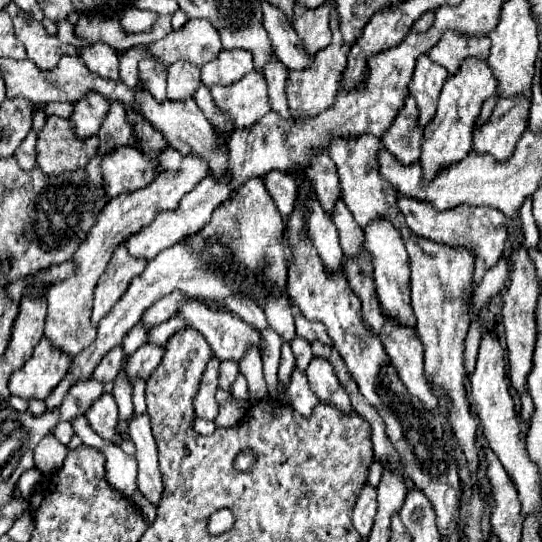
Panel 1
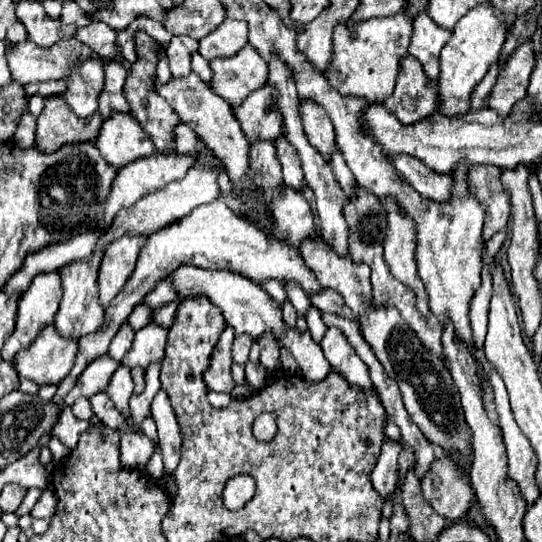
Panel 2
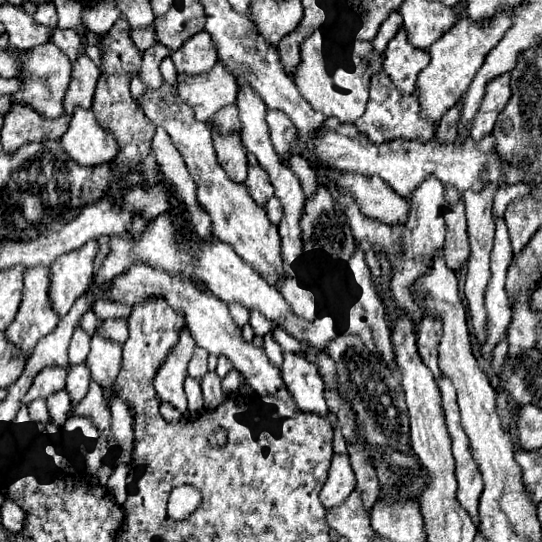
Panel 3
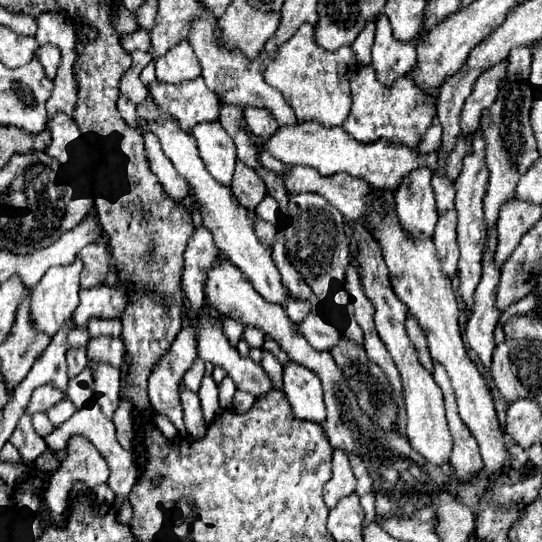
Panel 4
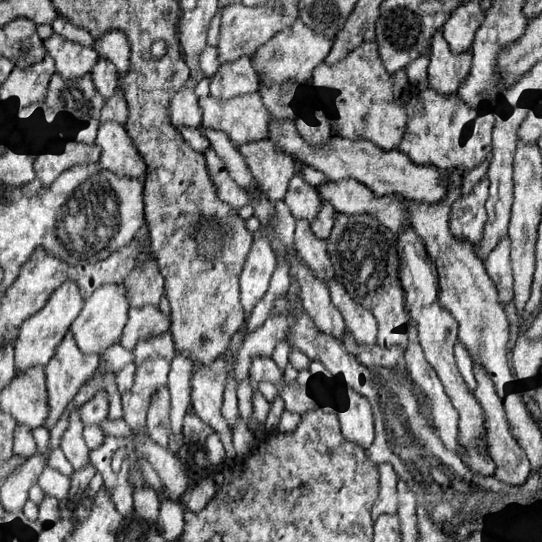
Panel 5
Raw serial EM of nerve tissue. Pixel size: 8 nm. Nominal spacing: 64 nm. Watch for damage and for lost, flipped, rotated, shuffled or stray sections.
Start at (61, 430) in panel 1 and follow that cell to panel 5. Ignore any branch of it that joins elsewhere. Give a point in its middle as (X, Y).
(94, 436)

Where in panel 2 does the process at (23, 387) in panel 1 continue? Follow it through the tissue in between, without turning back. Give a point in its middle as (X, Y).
(48, 361)

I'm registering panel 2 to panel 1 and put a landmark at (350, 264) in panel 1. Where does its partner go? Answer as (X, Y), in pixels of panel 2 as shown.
(360, 231)

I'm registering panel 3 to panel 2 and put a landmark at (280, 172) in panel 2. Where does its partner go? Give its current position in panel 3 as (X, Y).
(248, 187)

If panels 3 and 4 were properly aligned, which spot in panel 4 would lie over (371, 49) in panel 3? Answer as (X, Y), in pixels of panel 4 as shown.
(356, 52)

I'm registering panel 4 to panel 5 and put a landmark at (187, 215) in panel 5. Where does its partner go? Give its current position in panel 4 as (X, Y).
(132, 199)

